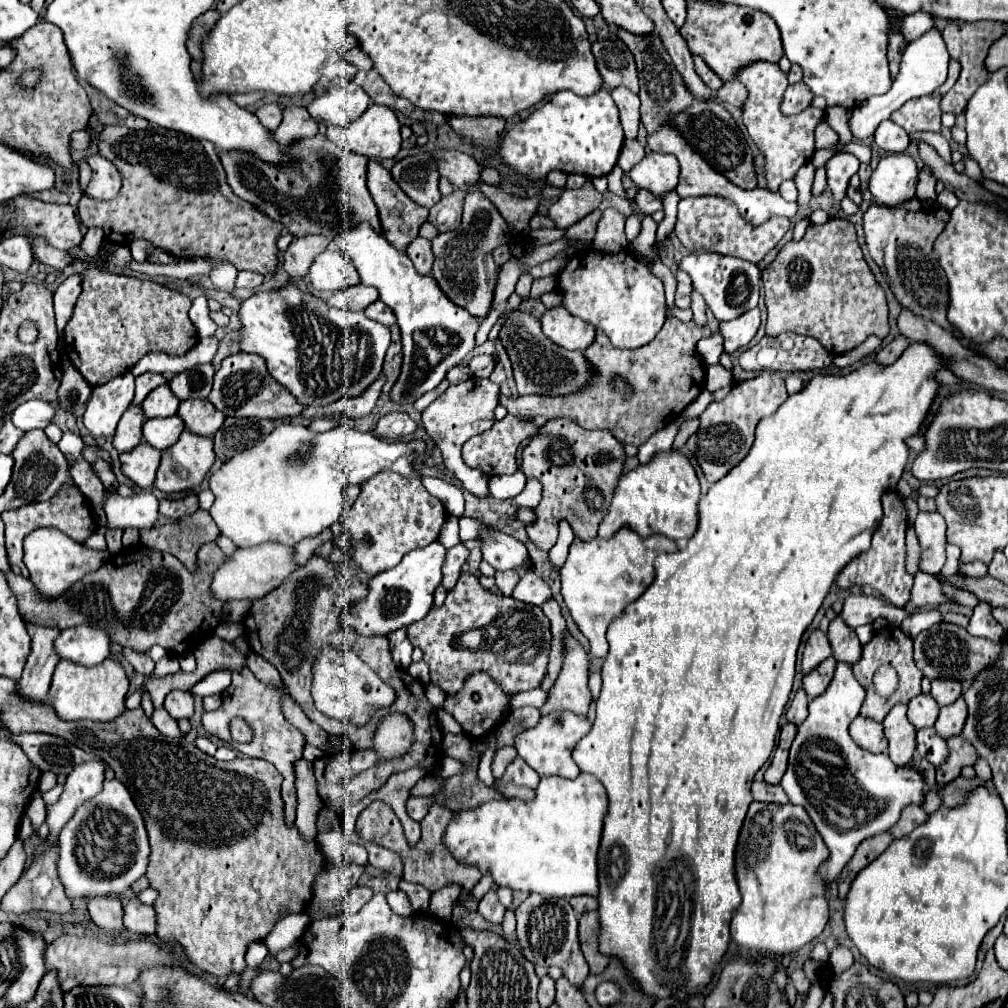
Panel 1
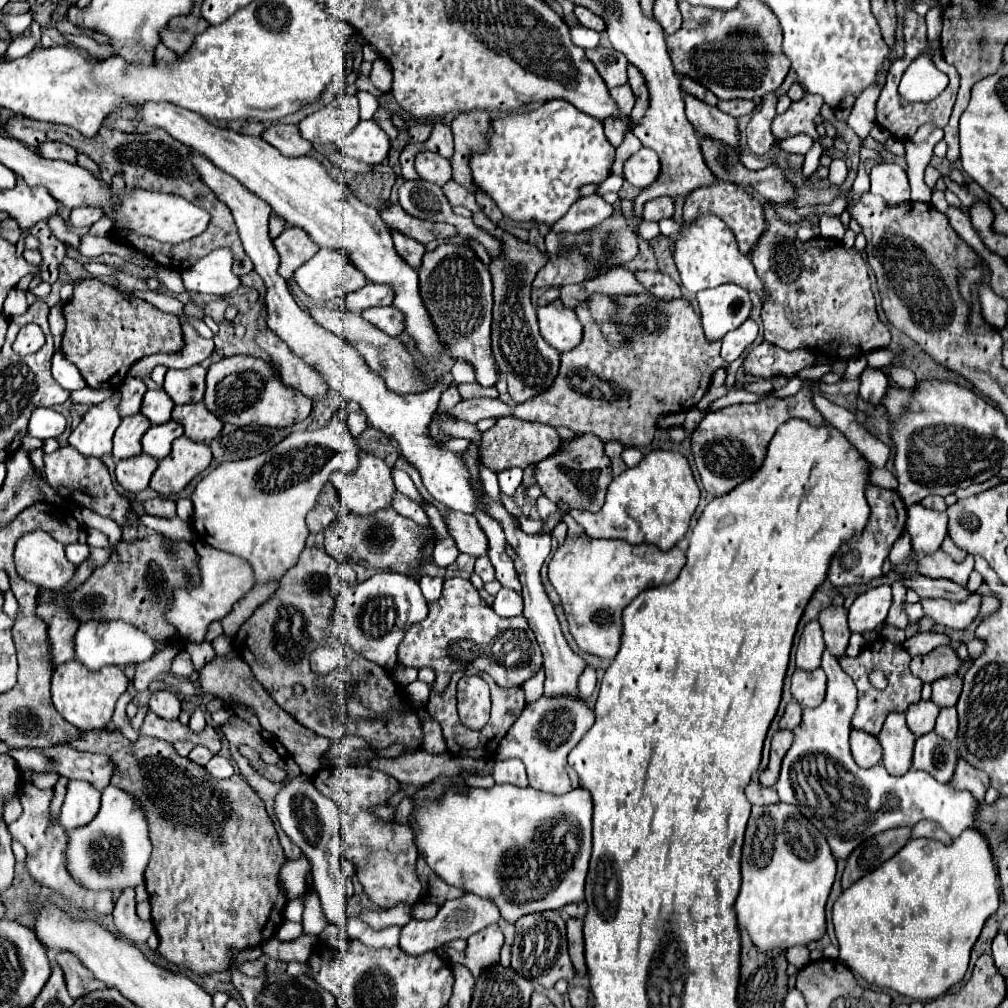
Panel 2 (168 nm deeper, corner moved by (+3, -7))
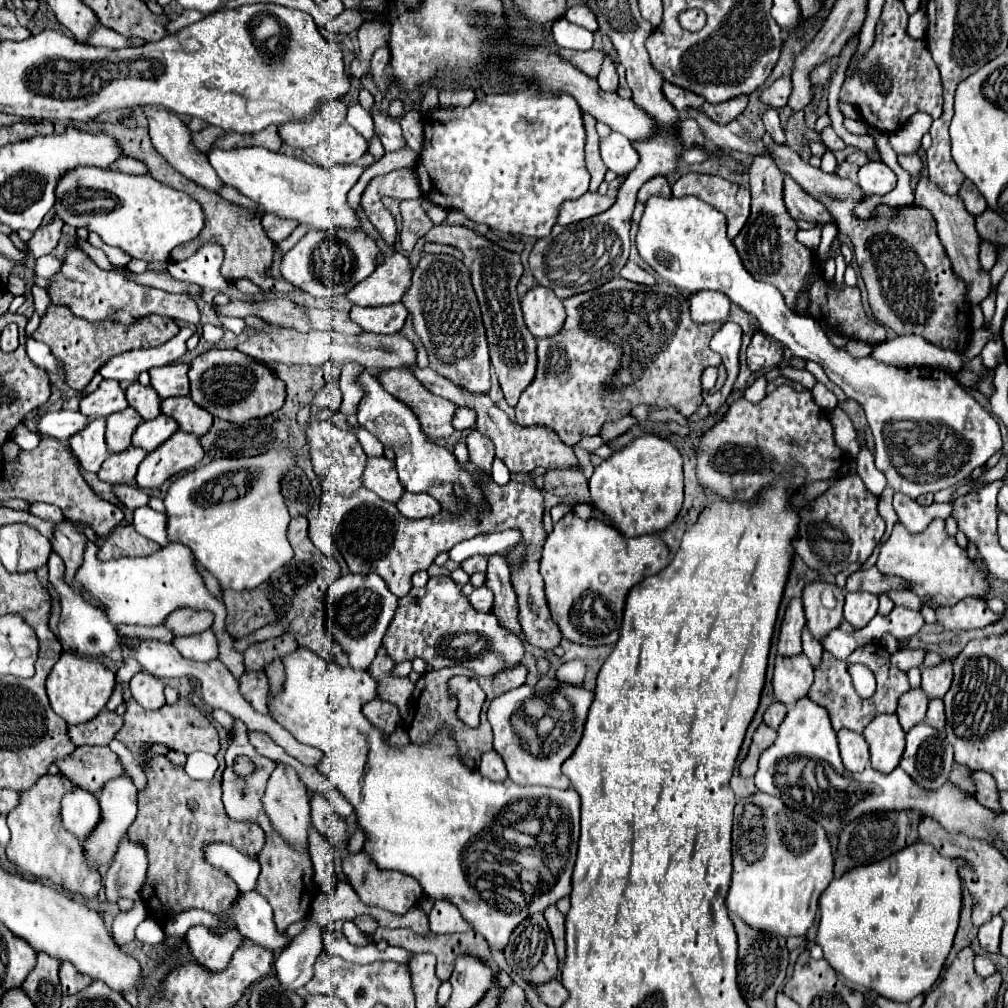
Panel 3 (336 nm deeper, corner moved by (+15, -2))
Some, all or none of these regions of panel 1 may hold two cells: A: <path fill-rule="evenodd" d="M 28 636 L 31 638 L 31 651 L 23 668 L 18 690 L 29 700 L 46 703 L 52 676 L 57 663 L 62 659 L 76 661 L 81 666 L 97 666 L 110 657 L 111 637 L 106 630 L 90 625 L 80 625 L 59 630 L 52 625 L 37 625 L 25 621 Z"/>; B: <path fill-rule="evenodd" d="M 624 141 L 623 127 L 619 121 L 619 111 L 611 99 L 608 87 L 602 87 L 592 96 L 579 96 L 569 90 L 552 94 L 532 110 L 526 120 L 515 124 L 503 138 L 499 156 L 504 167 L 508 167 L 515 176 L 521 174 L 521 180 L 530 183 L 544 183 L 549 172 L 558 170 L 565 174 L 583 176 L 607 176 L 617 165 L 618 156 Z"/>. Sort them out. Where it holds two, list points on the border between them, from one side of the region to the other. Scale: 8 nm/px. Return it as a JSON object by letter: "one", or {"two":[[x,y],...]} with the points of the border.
{"A":{"two":[[62,630],[53,642],[54,648],[62,658]]},"B":"one"}

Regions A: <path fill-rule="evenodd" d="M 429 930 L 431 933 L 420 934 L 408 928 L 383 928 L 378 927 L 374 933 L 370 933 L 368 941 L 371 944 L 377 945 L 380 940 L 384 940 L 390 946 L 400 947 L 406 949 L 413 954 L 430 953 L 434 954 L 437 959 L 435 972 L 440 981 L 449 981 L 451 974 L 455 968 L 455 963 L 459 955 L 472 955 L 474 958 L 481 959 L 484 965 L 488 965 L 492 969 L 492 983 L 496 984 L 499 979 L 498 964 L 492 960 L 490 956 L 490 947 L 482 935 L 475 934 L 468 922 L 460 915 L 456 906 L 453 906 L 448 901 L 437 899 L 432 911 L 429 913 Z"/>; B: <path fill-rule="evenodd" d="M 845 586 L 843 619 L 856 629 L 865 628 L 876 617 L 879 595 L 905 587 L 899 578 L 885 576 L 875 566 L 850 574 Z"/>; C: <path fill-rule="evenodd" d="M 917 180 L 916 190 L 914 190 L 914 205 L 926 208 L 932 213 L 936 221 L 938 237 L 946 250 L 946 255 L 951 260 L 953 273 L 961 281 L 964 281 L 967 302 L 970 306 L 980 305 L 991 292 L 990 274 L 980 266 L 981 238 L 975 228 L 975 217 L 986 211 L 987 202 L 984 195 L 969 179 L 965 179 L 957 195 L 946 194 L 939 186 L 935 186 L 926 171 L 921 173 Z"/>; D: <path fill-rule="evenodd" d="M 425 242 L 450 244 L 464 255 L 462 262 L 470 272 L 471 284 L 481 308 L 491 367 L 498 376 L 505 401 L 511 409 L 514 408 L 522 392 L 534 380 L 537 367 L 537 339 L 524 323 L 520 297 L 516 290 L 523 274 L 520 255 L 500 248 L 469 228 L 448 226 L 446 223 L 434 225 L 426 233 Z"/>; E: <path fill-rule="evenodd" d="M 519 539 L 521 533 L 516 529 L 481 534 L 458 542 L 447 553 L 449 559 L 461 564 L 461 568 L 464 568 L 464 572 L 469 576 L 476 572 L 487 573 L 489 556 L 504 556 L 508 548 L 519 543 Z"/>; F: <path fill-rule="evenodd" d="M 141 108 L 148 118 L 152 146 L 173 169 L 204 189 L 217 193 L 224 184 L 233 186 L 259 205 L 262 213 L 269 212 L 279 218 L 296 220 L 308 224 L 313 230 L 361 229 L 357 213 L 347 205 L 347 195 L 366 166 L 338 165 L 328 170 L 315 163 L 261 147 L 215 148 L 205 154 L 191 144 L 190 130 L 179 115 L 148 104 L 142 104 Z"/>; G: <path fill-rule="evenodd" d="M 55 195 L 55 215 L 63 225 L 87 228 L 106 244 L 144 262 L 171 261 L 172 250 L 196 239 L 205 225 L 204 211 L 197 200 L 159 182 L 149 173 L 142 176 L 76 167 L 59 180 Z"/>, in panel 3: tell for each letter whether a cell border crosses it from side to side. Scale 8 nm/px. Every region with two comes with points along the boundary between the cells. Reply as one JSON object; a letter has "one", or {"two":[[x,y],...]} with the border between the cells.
{"A":{"two":[[471,931],[451,933],[431,933]]},"B":{"two":[[846,592],[864,590],[878,595]]},"C":{"two":[[957,194],[963,205],[975,216]]},"D":"one","E":{"two":[[488,557],[485,554],[471,555],[460,563]]},"F":{"two":[[206,154],[207,160],[223,184]]},"G":"one"}

